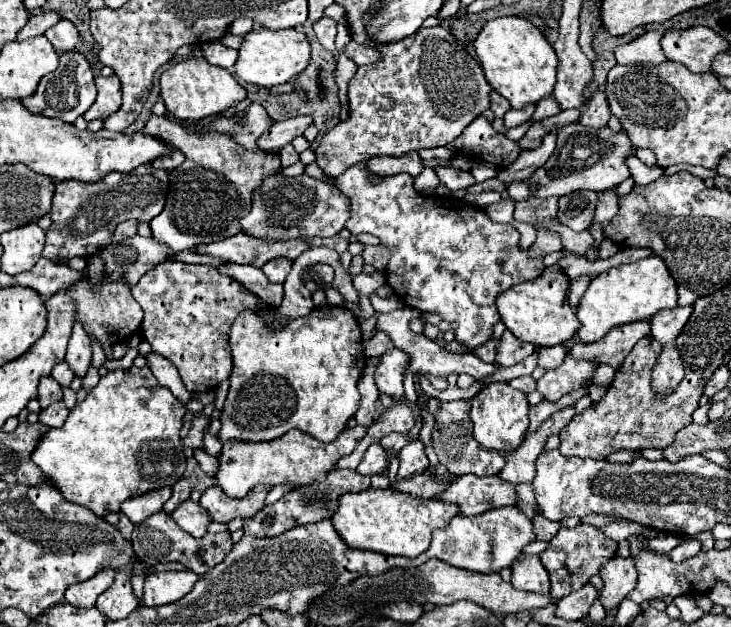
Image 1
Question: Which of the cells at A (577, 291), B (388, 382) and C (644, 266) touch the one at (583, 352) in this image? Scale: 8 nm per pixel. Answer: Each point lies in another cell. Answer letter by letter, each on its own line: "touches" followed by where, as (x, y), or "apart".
A: apart
B: apart
C: touches (612, 328)

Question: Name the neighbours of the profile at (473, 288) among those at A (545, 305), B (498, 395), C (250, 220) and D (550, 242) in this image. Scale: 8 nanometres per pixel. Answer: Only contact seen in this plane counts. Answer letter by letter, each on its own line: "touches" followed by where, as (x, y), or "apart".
A: touches (513, 286)
B: apart
C: touches (349, 200)
D: touches (535, 256)

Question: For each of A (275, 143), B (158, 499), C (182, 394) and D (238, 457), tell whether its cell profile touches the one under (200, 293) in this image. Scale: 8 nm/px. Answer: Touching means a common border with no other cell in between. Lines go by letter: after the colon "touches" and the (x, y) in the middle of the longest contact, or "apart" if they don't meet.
A: apart
B: apart
C: touches (175, 368)
D: apart

